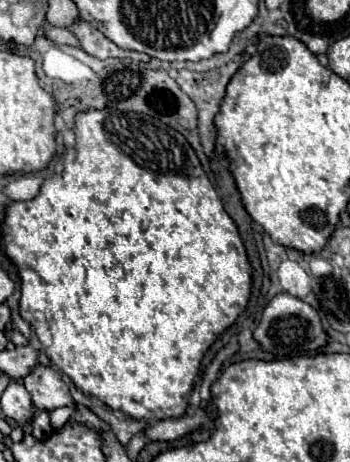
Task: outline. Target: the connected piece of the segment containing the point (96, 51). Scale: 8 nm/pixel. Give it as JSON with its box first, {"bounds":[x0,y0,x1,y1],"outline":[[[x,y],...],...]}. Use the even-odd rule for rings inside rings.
{"bounds":[71,21,149,61],"outline":[[[77,21],[75,25],[71,25],[71,31],[77,35],[79,45],[93,57],[99,59],[109,59],[109,57],[129,57],[133,61],[149,61],[147,53],[139,53],[139,51],[125,51],[119,49],[111,39],[107,39],[97,27],[87,25],[87,21]]]}

